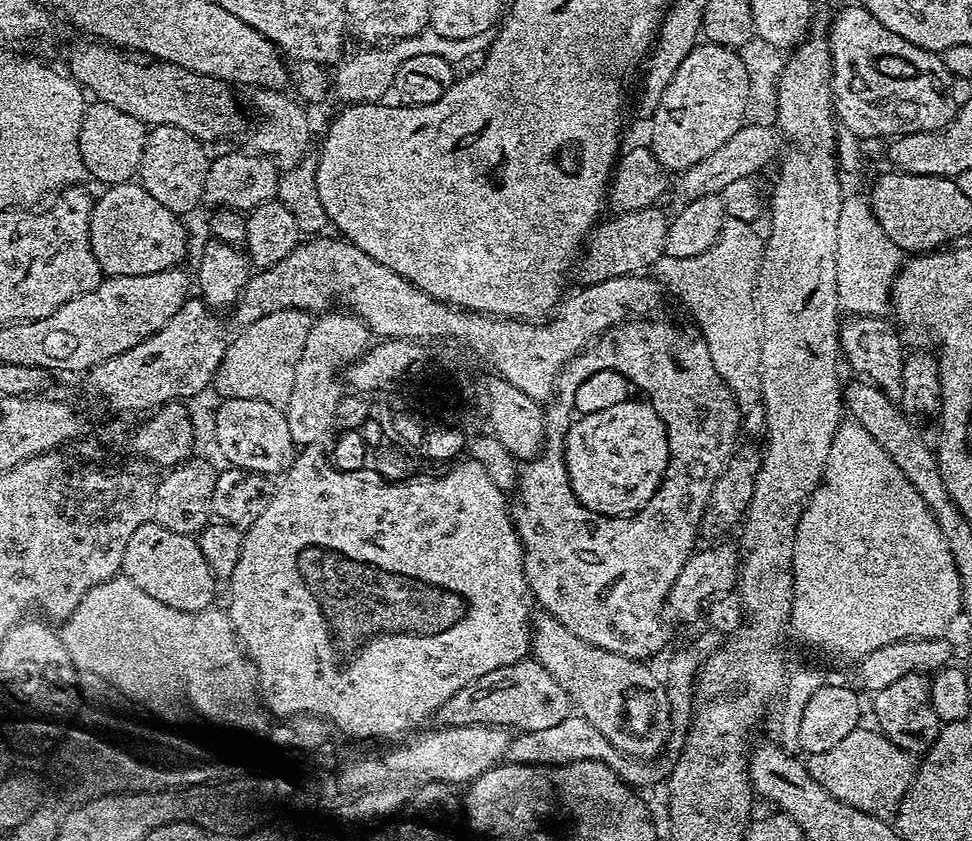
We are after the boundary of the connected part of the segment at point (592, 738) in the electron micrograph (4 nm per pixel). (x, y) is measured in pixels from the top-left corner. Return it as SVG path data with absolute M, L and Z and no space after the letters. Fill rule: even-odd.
M571 714L569 717L546 730L523 731L515 735L506 750L505 759L509 763L534 764L536 767L560 767L573 764L576 761L596 760L610 766L618 774L621 781L636 790L652 783L654 780L665 777L662 769L652 766L649 761L641 757L626 756L595 728L594 724L586 717Z

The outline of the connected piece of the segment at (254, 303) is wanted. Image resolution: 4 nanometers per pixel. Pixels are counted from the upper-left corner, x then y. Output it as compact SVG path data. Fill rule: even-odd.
M328 234L319 238L305 239L297 244L294 250L290 250L290 254L282 258L282 262L250 275L248 284L230 312L233 322L238 326L237 329L246 329L263 316L284 309L296 309L307 314L325 314L332 312L337 306L342 306L338 304L345 304L343 306L345 309L367 320L369 325L388 323L392 320L392 276L395 271L382 266L382 262L370 258L370 254L366 254L357 244L351 244L343 238L335 239L331 240Z

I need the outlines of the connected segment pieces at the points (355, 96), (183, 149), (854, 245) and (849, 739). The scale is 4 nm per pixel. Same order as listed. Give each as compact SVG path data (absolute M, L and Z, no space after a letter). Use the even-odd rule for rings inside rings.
M495 29L484 30L476 34L474 38L450 39L442 38L442 34L431 30L425 30L414 34L405 40L398 40L389 43L387 46L364 46L361 52L356 52L352 60L356 63L356 80L347 72L346 69L340 68L334 72L334 88L345 96L349 105L353 104L375 104L383 101L388 91L393 91L396 83L396 75L402 66L402 62L409 61L410 58L418 58L420 54L438 54L439 57L450 61L453 66L460 65L478 54L483 55L489 45L495 40Z
M157 123L145 138L145 149L138 173L138 183L146 189L166 210L183 214L204 198L204 179L208 173L204 152L195 136L188 134L187 128L176 124Z
M845 195L840 202L836 293L840 299L841 309L845 313L854 316L879 316L884 312L883 308L889 307L892 281L896 279L896 274L900 271L902 263L902 249L884 233L884 228L876 219L873 205L867 199L865 200L860 196Z
M857 726L854 730L850 730L850 734L846 734L846 738L842 738L842 742L838 742L838 746L833 746L831 750L826 750L822 754L809 755L806 767L809 774L813 776L814 782L821 784L834 798L863 812L884 814L887 808L895 809L901 798L908 793L918 764L913 753L907 752L897 741L890 739L875 727L872 727L873 729L864 727Z

